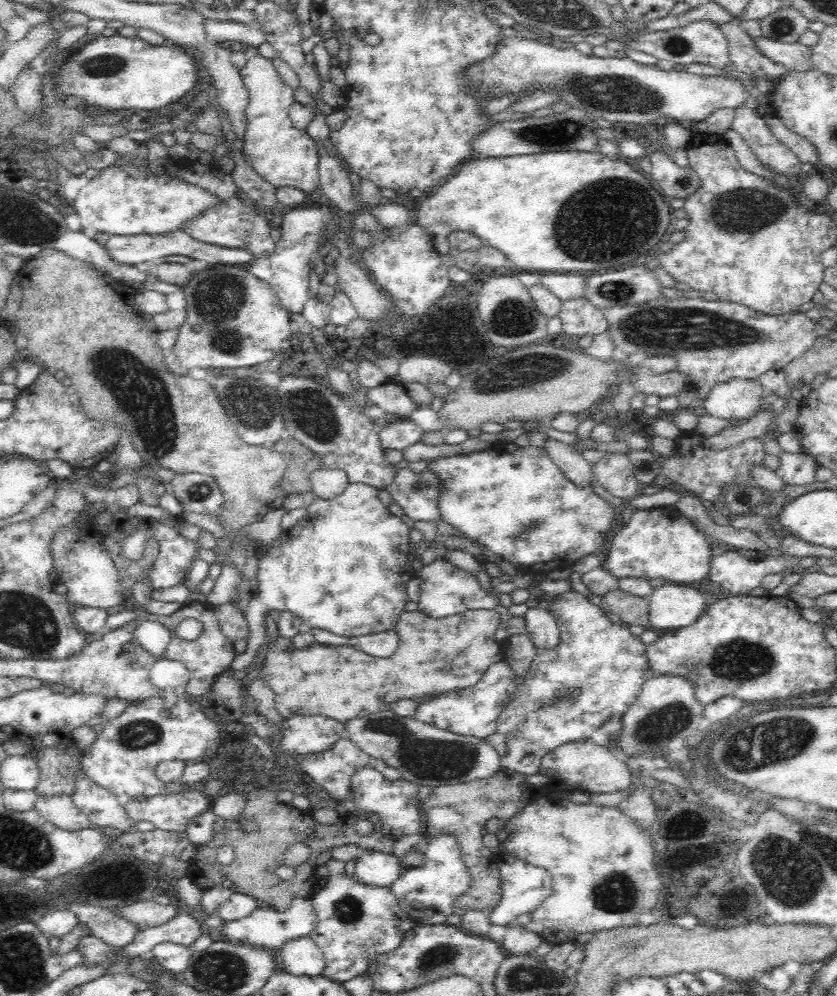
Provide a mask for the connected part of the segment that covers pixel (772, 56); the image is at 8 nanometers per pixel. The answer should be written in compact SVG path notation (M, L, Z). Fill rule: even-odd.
M754 37L756 51L768 60L786 68L788 71L805 71L810 69L810 48L794 42L780 42L766 37Z

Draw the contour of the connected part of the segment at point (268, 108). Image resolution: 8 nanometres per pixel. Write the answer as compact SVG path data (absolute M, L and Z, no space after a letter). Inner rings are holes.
M260 54L248 57L247 65L239 71L249 92L248 128L241 153L252 159L252 170L276 188L294 186L310 194L319 188L318 142L291 125L289 110L295 102L295 90L284 82L271 61Z

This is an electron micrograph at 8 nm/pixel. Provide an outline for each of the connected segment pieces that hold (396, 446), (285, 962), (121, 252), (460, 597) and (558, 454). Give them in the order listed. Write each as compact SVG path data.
M390 419L389 423L378 434L380 444L385 451L404 451L407 446L419 442L424 433L420 433L420 428L416 428L408 420Z
M309 936L288 940L276 953L280 965L294 976L316 976L323 971L323 954Z
M186 231L172 232L172 234L164 234L164 236L148 236L147 234L140 234L138 236L112 236L103 244L106 249L108 258L116 264L123 264L124 266L138 266L142 262L157 262L162 261L165 256L172 256L172 254L180 254L180 256L190 256L196 260L204 260L210 262L208 266L216 264L222 265L238 265L242 266L242 262L246 264L251 257L249 252L240 250L239 248L226 250L221 246L214 246L194 240Z
M440 559L422 566L417 575L420 577L418 611L432 618L442 619L456 614L464 614L464 612L470 610L495 610L499 613L500 618L495 639L501 647L504 645L506 639L510 636L507 633L506 623L511 615L498 599L483 590L477 577L458 566L448 563L448 561Z
M551 438L546 442L545 450L564 477L582 490L593 488L592 464L585 460L582 453L578 453L568 443L558 442Z

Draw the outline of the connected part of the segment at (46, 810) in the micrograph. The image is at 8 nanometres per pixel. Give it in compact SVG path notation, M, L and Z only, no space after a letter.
M53 794L38 795L34 809L48 822L70 832L79 831L91 826L88 816L80 812L73 803L71 795Z

